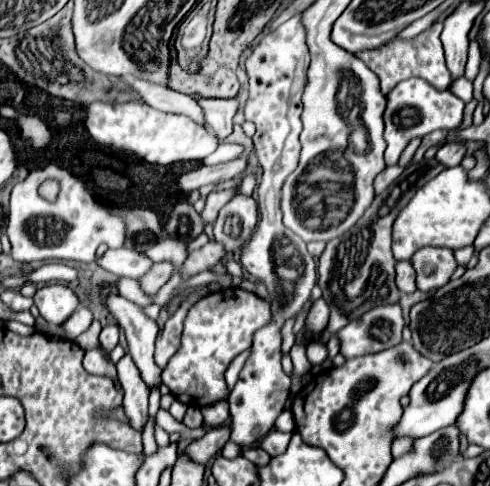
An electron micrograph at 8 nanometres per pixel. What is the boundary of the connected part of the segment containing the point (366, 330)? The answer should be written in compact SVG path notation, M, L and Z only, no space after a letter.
M400 305L374 307L358 321L348 323L344 331L338 331L340 353L346 359L352 359L396 347L396 343L402 341L404 325Z

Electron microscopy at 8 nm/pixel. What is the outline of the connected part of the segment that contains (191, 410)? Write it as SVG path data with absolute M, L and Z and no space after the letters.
M188 407L186 417L184 417L182 423L184 423L186 427L190 427L190 429L202 427L202 413L200 413L200 409L198 409L198 407Z

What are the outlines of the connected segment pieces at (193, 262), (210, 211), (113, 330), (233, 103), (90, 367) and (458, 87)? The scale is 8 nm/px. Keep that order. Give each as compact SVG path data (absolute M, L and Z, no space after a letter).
M218 241L206 243L202 249L198 249L198 251L194 251L194 253L188 255L188 259L184 261L184 265L180 267L180 273L184 277L190 277L194 273L210 269L220 259L226 259L226 251L224 251L222 243L218 243Z
M232 187L232 189L224 189L224 191L212 191L212 193L208 195L208 199L206 199L206 209L204 209L204 213L202 213L204 223L216 221L218 211L228 203L228 199L232 199L232 195L234 195L236 191L240 191L240 187Z
M104 325L104 327L102 327L100 343L102 343L102 347L104 347L108 353L118 345L118 335L120 335L120 331L118 331L116 325Z
M240 97L232 99L196 99L200 103L200 109L204 111L206 125L216 131L220 139L226 139L232 129L232 119L240 107Z
M98 349L88 351L88 353L84 355L84 369L86 369L88 373L106 375L106 377L110 377L110 379L116 377L116 367L114 367L114 363L108 361L108 359L104 359L104 355L102 355Z
M465 76L454 81L450 90L465 103L473 99L473 82L469 81Z

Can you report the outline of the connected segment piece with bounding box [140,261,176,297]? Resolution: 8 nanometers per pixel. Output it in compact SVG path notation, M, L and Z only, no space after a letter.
M160 261L160 263L154 263L154 267L140 277L140 287L146 295L156 295L160 291L160 287L172 277L172 273L176 271L176 265L170 263L170 261Z

